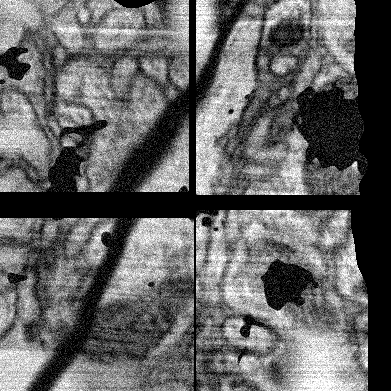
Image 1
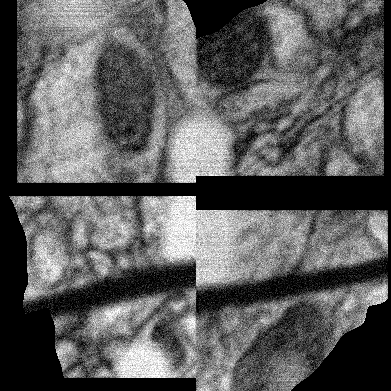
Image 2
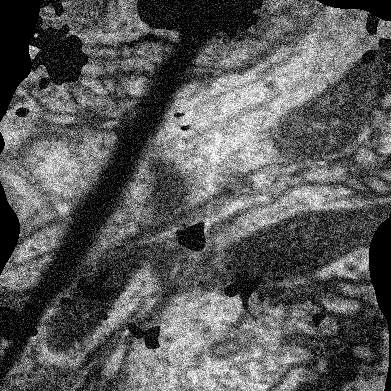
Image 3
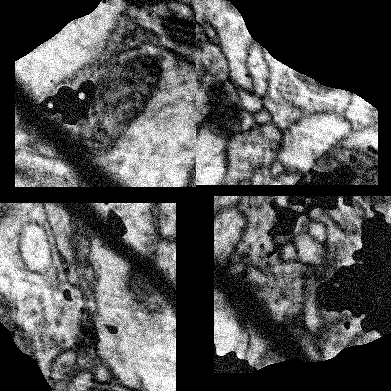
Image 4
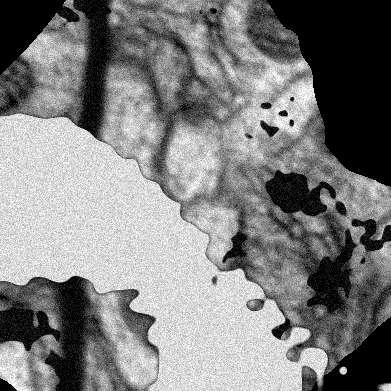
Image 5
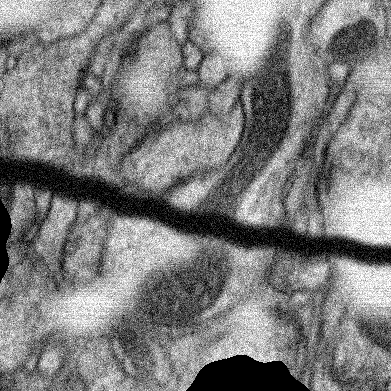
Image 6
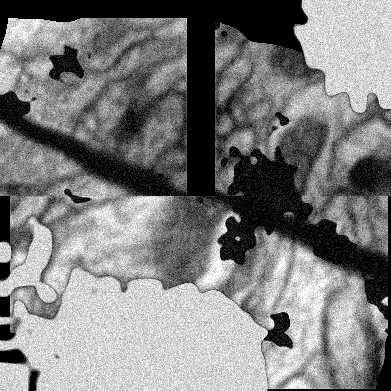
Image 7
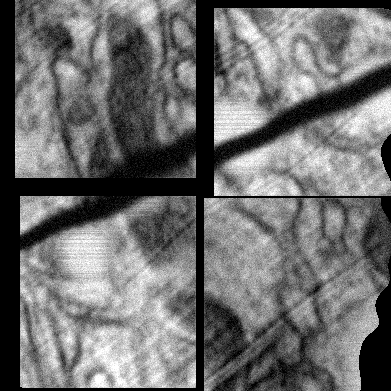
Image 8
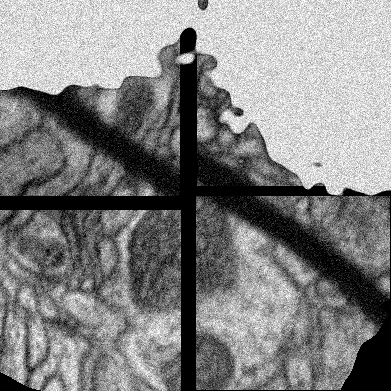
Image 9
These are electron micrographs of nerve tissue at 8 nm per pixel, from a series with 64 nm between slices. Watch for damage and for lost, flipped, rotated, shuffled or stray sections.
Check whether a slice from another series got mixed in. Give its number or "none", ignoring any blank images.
3

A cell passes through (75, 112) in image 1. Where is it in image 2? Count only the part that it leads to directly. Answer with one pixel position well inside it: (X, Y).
(272, 154)

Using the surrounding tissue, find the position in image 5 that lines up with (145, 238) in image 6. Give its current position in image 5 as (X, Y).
(121, 113)

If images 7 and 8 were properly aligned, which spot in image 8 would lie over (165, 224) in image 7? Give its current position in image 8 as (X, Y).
(189, 200)

